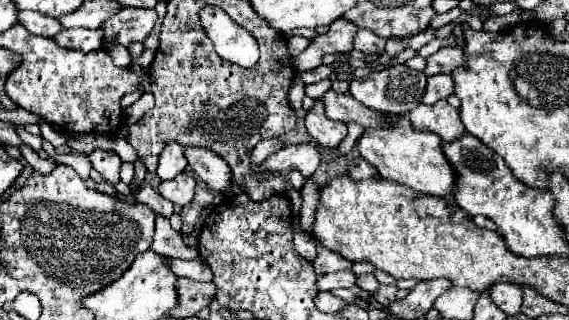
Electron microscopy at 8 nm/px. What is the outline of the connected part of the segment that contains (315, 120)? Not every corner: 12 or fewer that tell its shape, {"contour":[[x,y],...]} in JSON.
{"contour":[[318,101],[306,115],[312,141],[336,151],[346,137],[342,121],[328,119]]}

